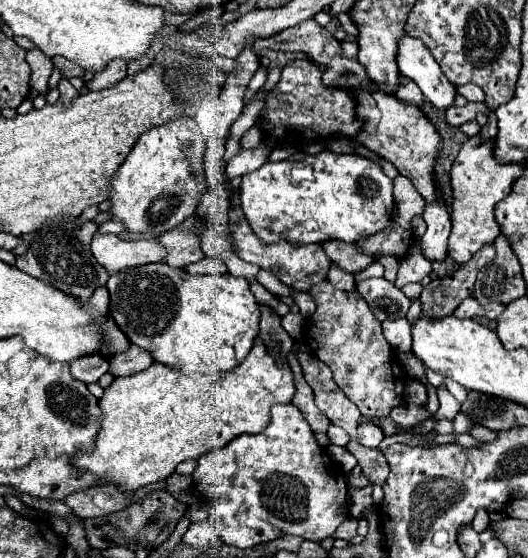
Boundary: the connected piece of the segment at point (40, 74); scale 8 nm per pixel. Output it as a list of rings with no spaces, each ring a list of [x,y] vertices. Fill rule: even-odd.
[[[39,49],[27,51],[27,63],[31,67],[31,81],[29,87],[31,91],[37,91],[39,95],[47,95],[49,93],[49,75],[53,69],[53,61],[47,59]]]

